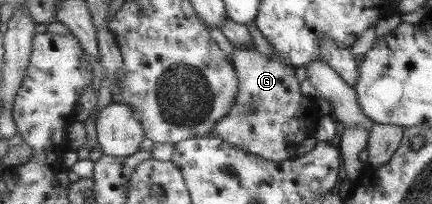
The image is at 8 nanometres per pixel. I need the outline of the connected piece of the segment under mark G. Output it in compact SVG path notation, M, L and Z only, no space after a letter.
M255 45L251 49L234 47L232 60L241 81L241 91L233 110L217 122L213 135L220 136L246 153L270 161L284 161L298 157L302 141L315 135L321 118L315 97L306 97L296 79L296 66L277 55L264 55Z

